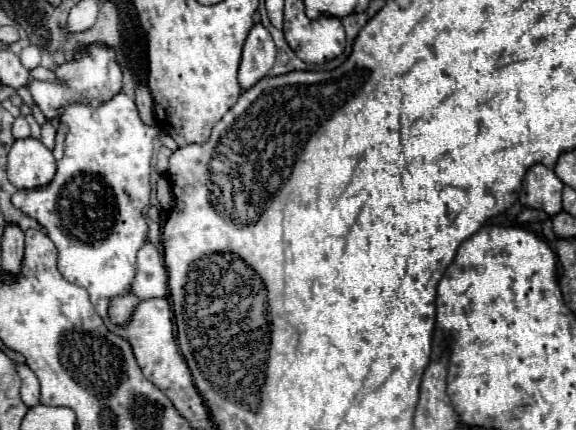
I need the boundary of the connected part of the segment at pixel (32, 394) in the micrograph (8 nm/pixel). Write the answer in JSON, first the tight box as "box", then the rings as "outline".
{"box":[16,365,40,407],"outline":[[[16,365],[16,369],[18,369],[18,375],[20,375],[20,379],[22,379],[22,387],[20,387],[22,401],[24,401],[28,407],[38,405],[38,401],[40,401],[40,385],[38,385],[36,375],[30,371],[28,365]]]}

